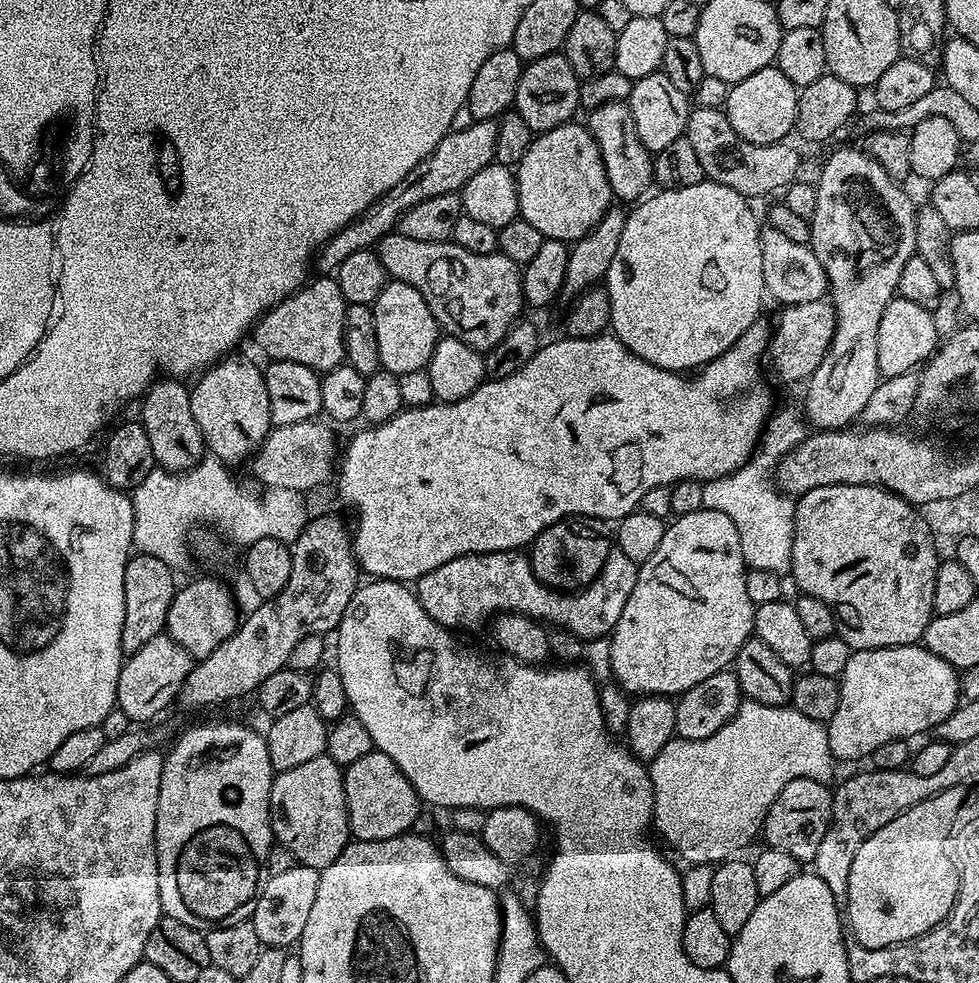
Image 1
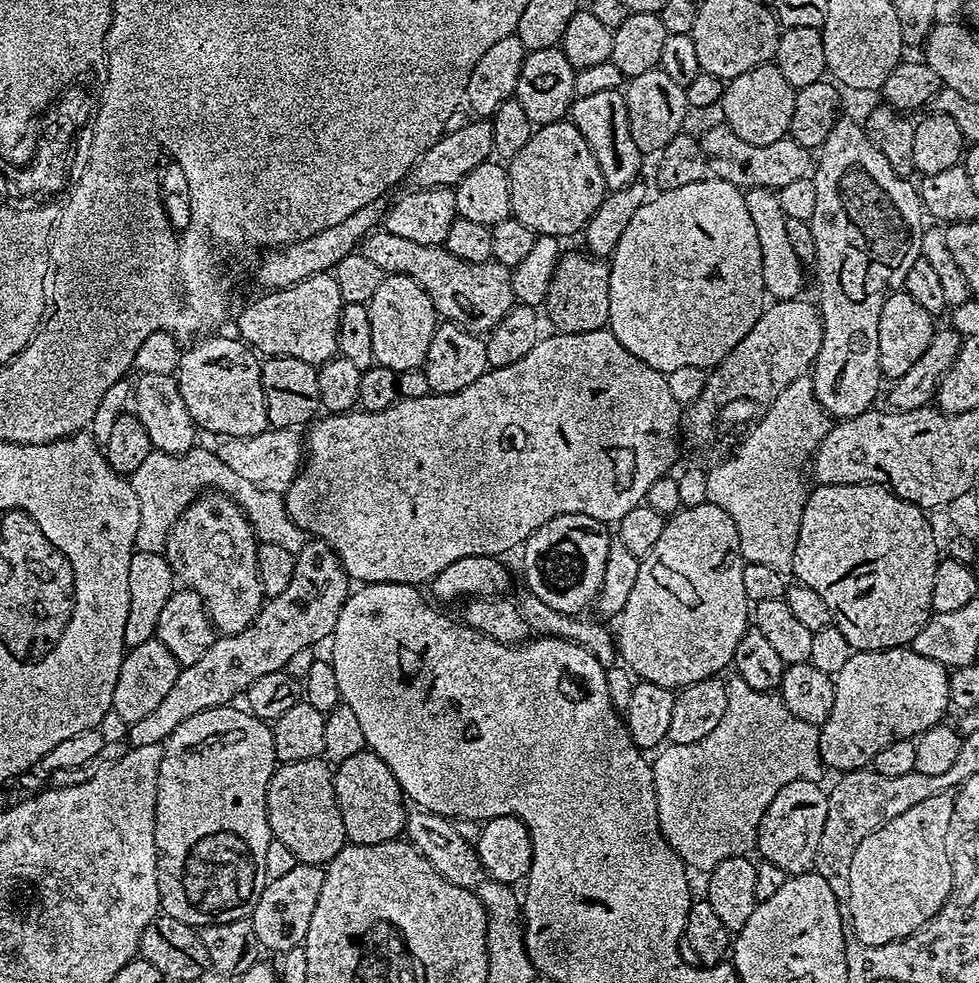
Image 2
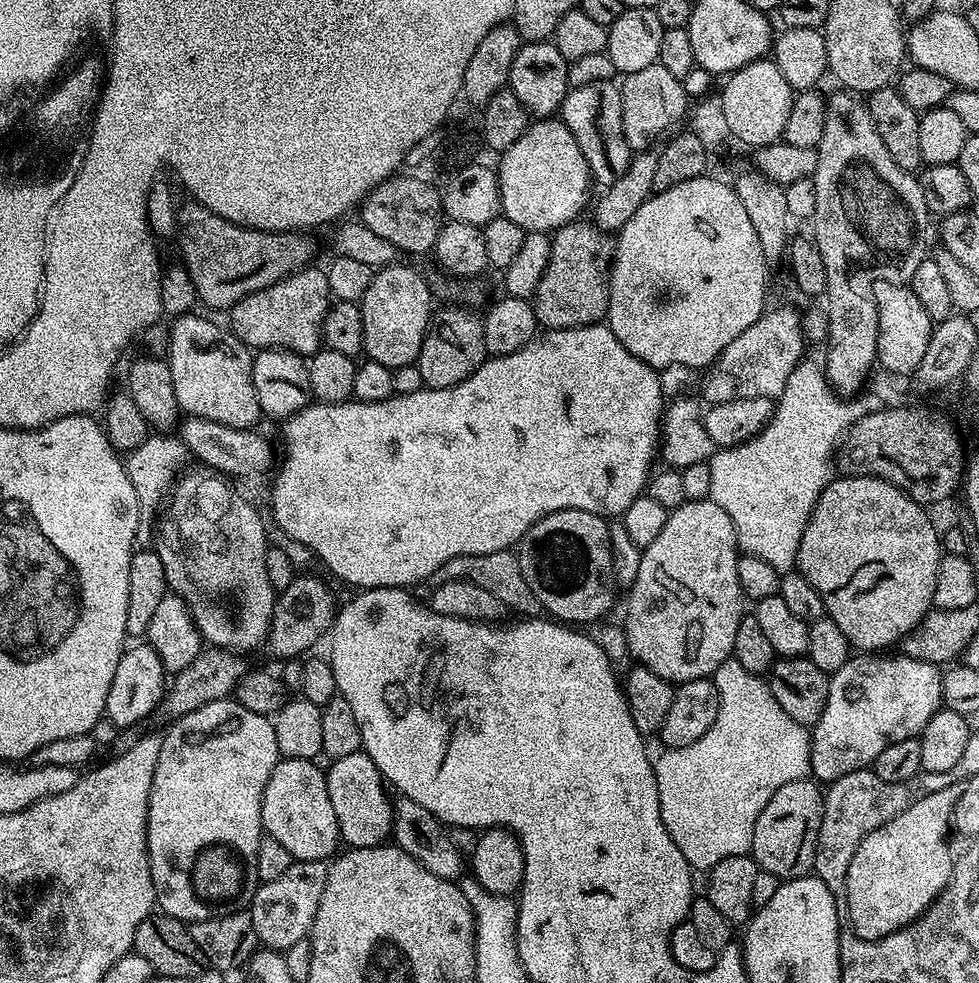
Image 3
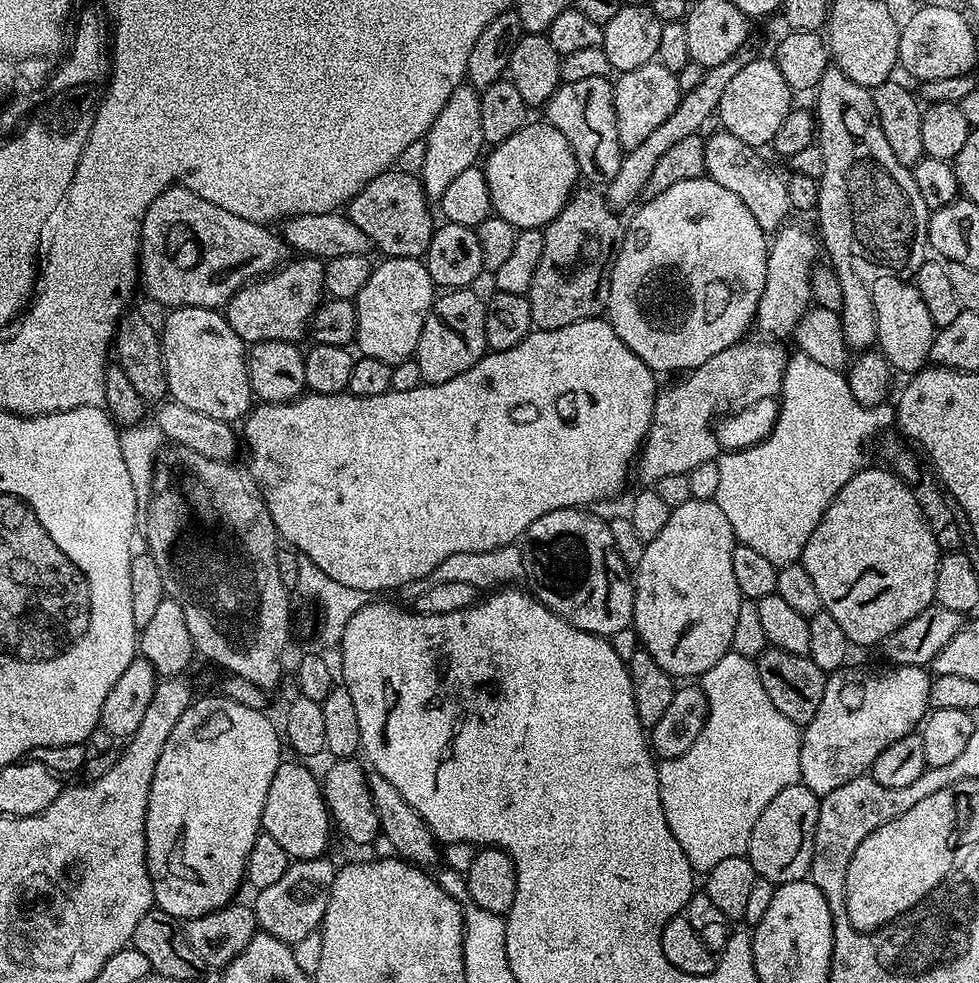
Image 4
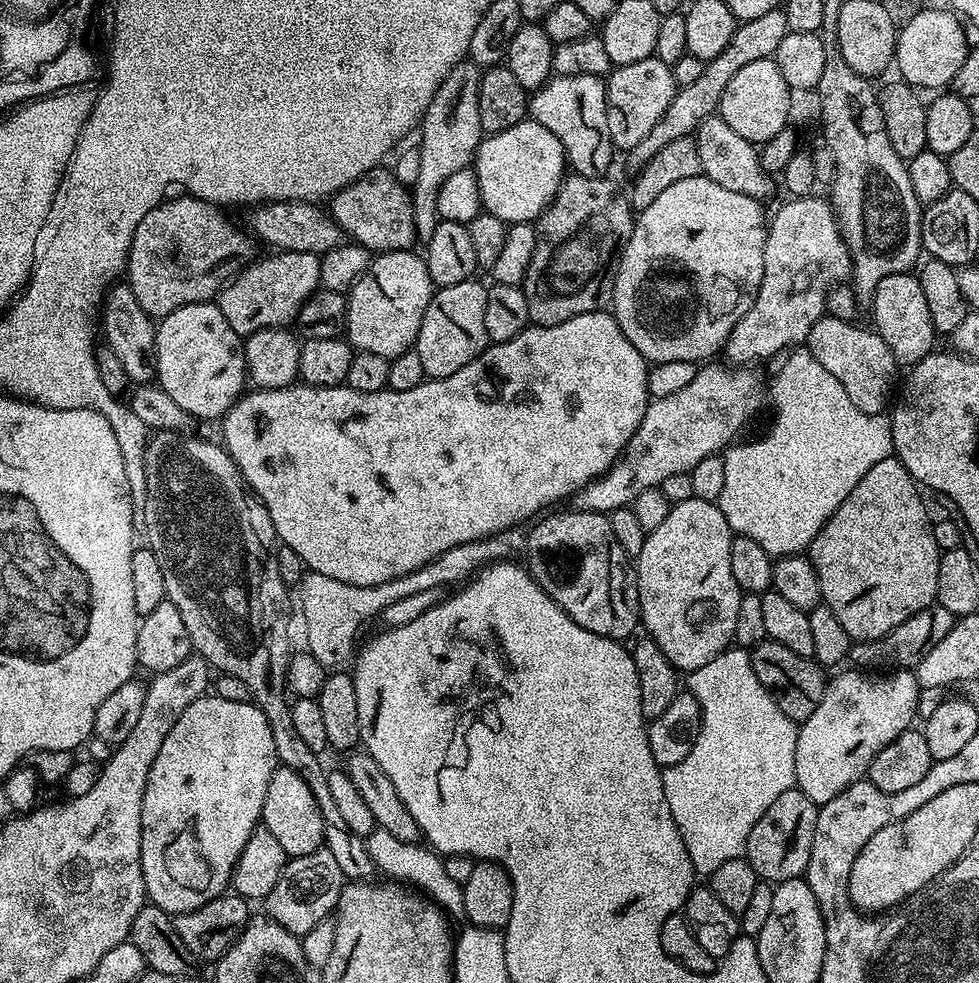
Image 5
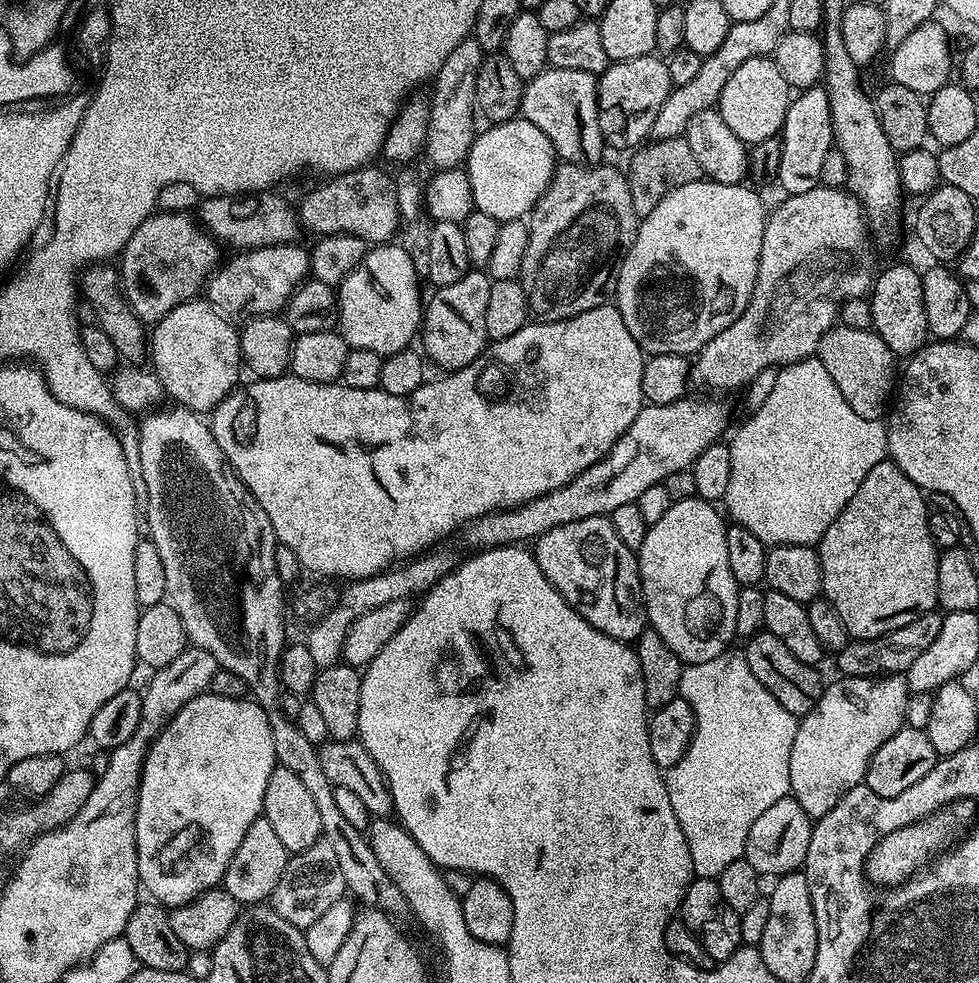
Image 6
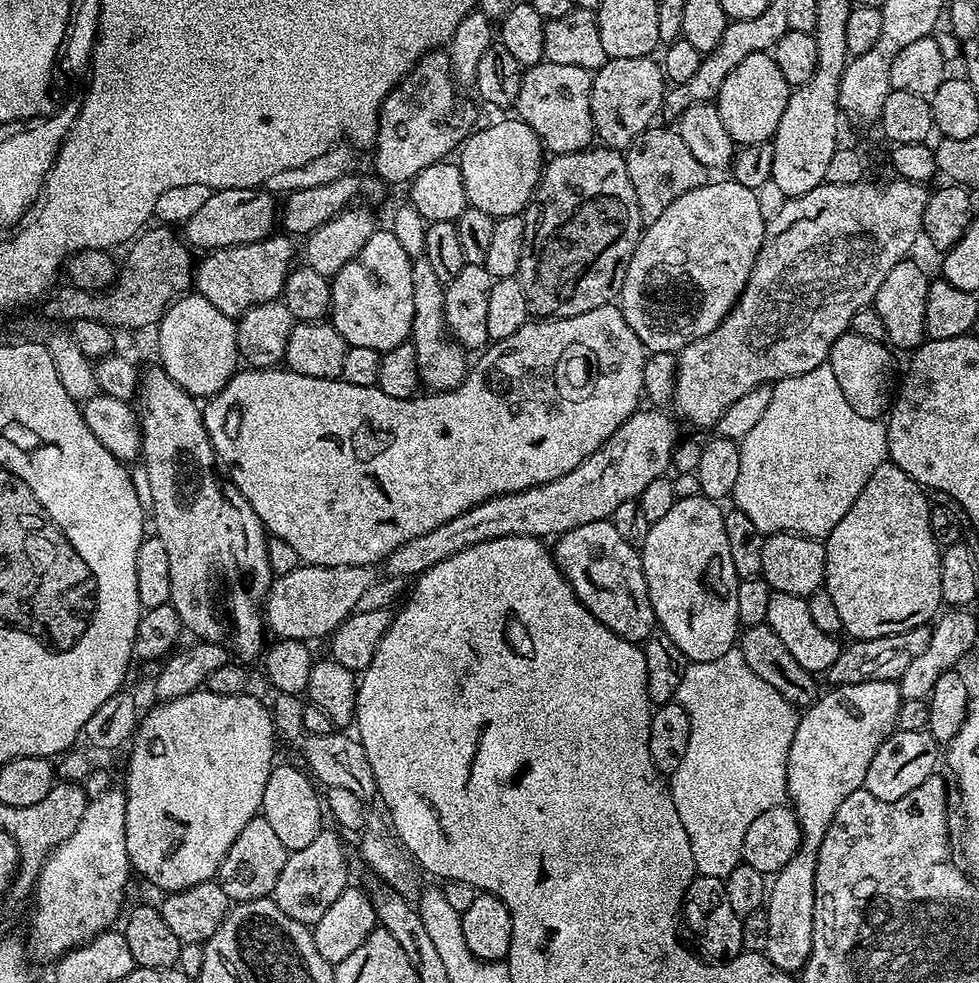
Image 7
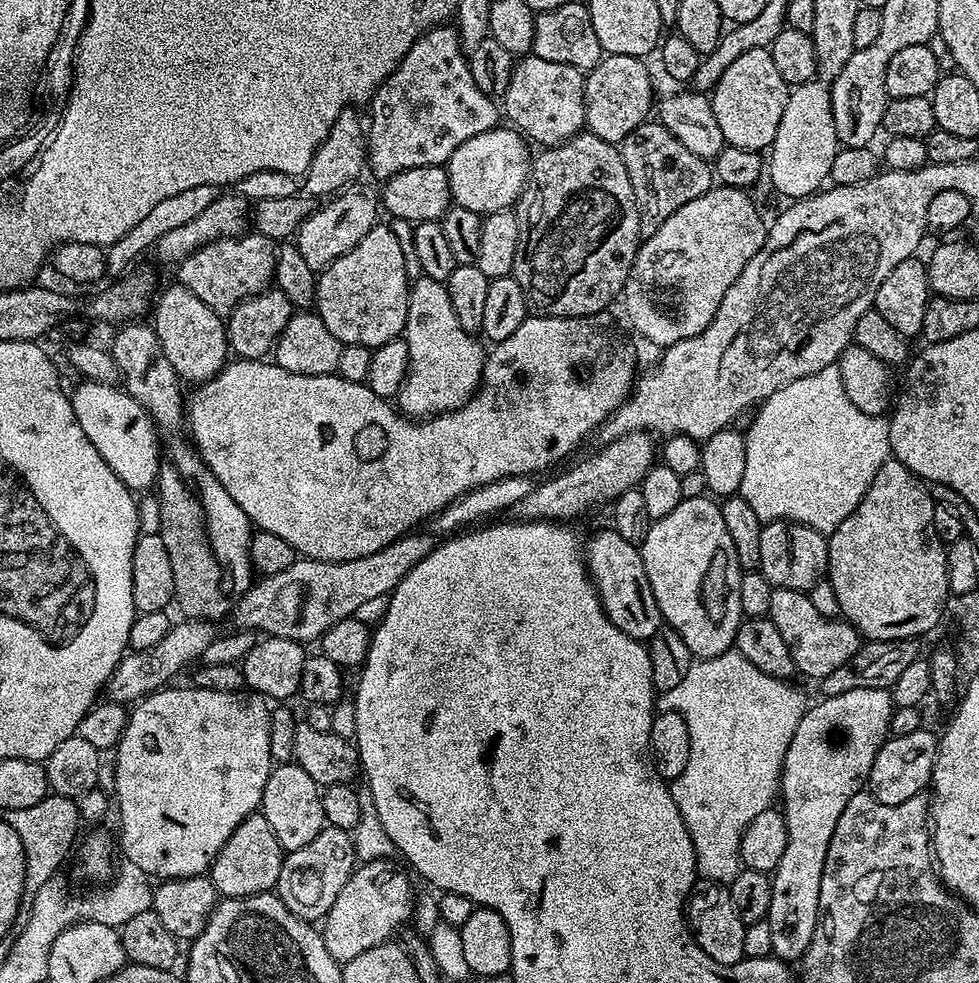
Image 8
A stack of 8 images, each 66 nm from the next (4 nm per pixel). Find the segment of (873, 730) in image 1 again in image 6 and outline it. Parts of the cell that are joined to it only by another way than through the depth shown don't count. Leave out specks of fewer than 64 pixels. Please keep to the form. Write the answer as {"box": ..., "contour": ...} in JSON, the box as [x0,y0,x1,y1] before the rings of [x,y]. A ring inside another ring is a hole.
{"box":[790,674,909,818],"contour":[[[881,674],[875,678],[871,676],[846,676],[836,678],[836,681],[829,683],[824,689],[822,698],[818,702],[818,706],[814,706],[814,710],[810,710],[810,714],[799,717],[796,733],[794,734],[794,746],[790,750],[790,786],[792,787],[791,795],[800,803],[802,810],[806,810],[806,814],[813,818],[818,818],[822,814],[826,814],[826,810],[834,810],[834,806],[843,798],[852,788],[864,783],[864,775],[868,769],[870,758],[874,758],[874,754],[878,750],[878,746],[882,746],[882,742],[890,742],[890,738],[894,738],[894,734],[898,734],[898,730],[905,727],[904,719],[906,718],[906,702],[909,698],[908,681],[900,674]]]}

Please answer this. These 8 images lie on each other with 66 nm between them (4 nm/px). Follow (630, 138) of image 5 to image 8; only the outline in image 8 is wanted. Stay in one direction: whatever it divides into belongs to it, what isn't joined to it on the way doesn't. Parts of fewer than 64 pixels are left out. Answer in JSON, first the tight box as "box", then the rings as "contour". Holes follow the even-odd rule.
{"box":[584,55,653,145],"contour":[[[605,55],[584,77],[584,123],[587,131],[593,132],[606,142],[619,145],[640,124],[649,119],[648,111],[653,111],[652,76],[643,59],[639,56]]]}

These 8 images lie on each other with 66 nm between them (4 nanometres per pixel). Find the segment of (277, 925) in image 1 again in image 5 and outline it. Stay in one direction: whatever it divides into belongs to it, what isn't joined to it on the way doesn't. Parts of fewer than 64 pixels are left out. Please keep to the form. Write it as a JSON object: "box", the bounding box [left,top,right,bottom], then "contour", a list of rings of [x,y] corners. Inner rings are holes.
{"box":[262,846,346,938],"contour":[[[321,846],[314,850],[314,854],[293,856],[289,859],[288,865],[282,870],[282,878],[278,878],[274,890],[270,890],[270,894],[263,900],[262,908],[271,920],[278,922],[278,926],[302,938],[307,932],[314,930],[318,922],[333,915],[345,883],[346,878],[338,867],[334,854]]]}

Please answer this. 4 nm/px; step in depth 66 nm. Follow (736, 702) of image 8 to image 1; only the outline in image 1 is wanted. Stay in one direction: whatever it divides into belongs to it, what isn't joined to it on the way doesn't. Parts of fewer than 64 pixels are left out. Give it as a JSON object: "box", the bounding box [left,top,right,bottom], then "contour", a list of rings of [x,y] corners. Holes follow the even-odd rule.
{"box":[650,698,834,866],"contour":[[[747,698],[741,699],[734,718],[730,718],[730,722],[726,722],[726,726],[722,726],[722,730],[710,734],[710,738],[702,738],[701,740],[673,738],[669,744],[662,746],[659,754],[650,761],[650,771],[652,774],[652,818],[655,831],[660,831],[661,838],[682,859],[688,860],[686,862],[689,865],[708,864],[715,866],[724,863],[725,860],[733,859],[737,854],[743,853],[740,851],[755,836],[757,839],[761,835],[766,814],[770,810],[774,798],[778,798],[778,794],[782,794],[782,786],[786,786],[786,782],[794,782],[794,778],[801,776],[800,756],[809,756],[809,758],[814,758],[814,760],[834,760],[832,751],[828,748],[828,730],[821,721],[806,718],[806,714],[802,714],[791,706],[766,706],[762,702],[754,702]]]}

